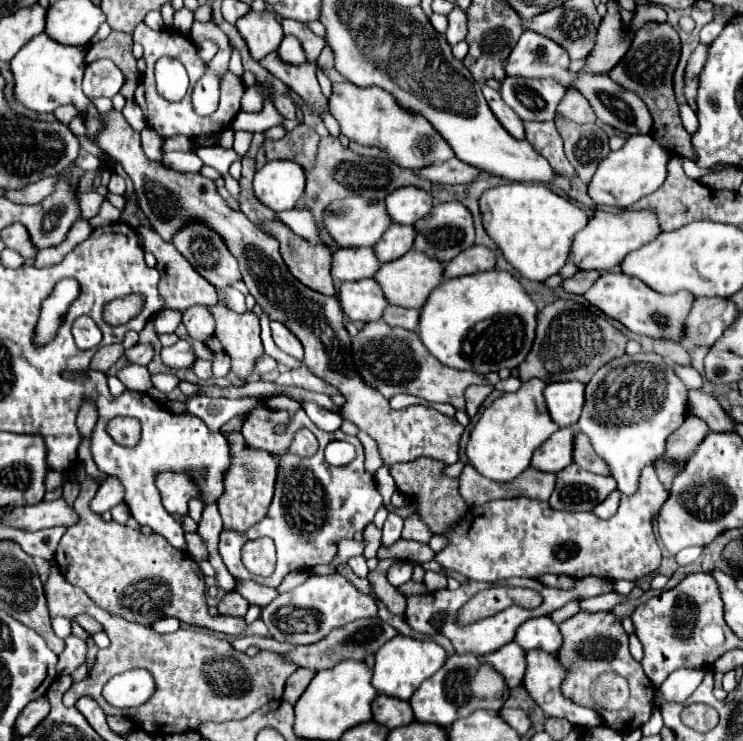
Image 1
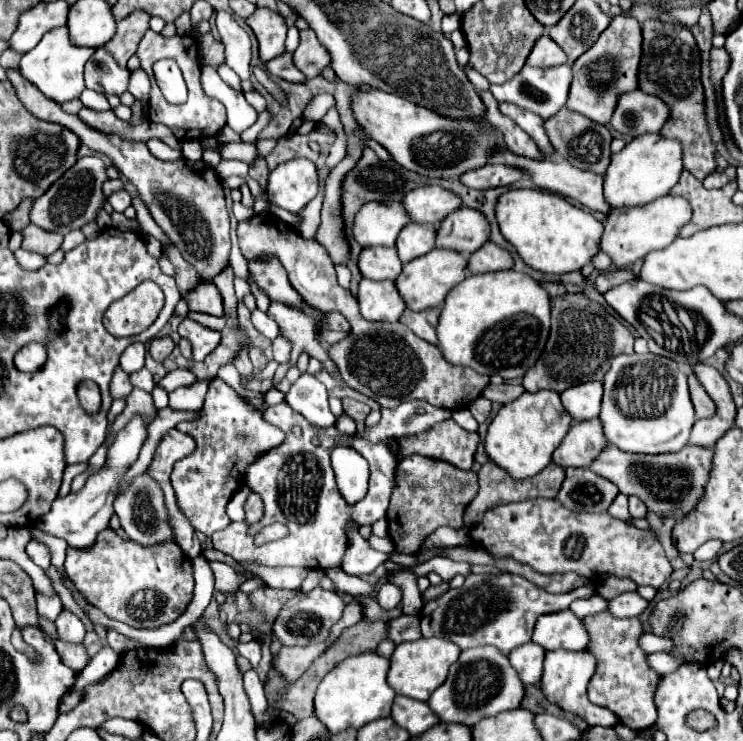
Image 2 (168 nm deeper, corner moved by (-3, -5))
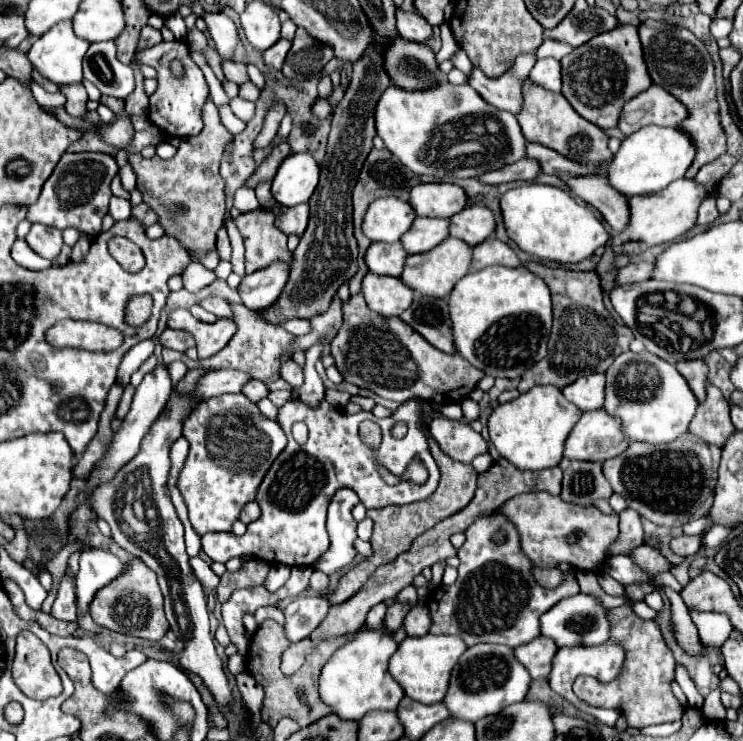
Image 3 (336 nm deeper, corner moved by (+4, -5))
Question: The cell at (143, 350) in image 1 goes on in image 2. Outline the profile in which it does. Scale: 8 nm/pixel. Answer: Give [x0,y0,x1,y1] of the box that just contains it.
[148,337,174,361]

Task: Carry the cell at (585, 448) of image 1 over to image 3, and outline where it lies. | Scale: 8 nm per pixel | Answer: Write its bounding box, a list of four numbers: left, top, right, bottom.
[603,435,715,527]

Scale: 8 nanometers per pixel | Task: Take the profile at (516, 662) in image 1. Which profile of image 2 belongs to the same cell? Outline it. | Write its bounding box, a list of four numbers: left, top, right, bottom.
[508,641,546,685]

